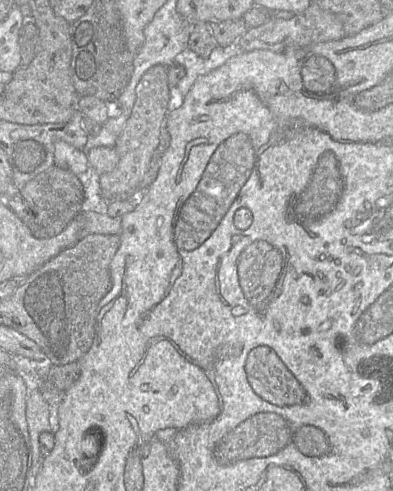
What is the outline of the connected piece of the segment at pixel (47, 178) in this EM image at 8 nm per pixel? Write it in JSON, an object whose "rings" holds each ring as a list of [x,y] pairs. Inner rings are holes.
{"rings":[[[55,165],[16,189],[16,192],[26,200],[34,213],[33,222],[26,225],[36,238],[59,235],[82,211],[84,190],[79,177]]]}

